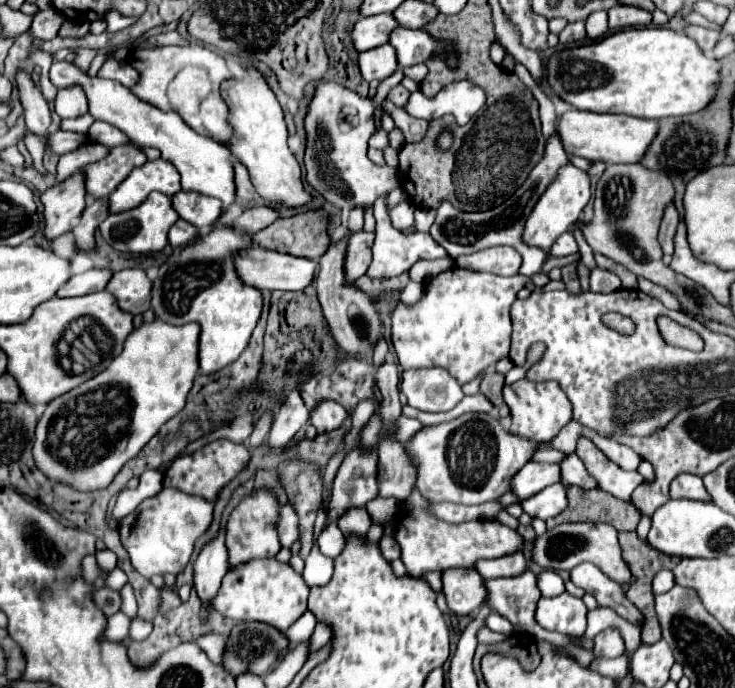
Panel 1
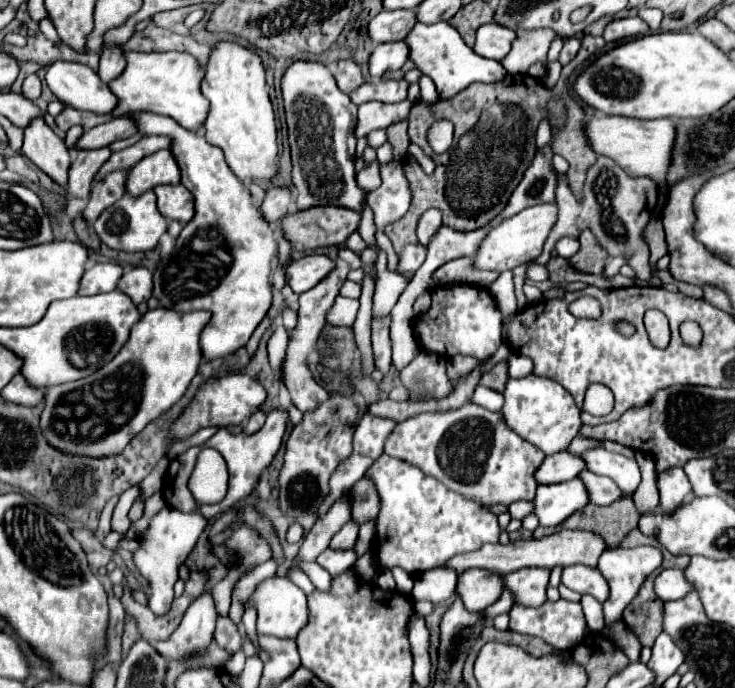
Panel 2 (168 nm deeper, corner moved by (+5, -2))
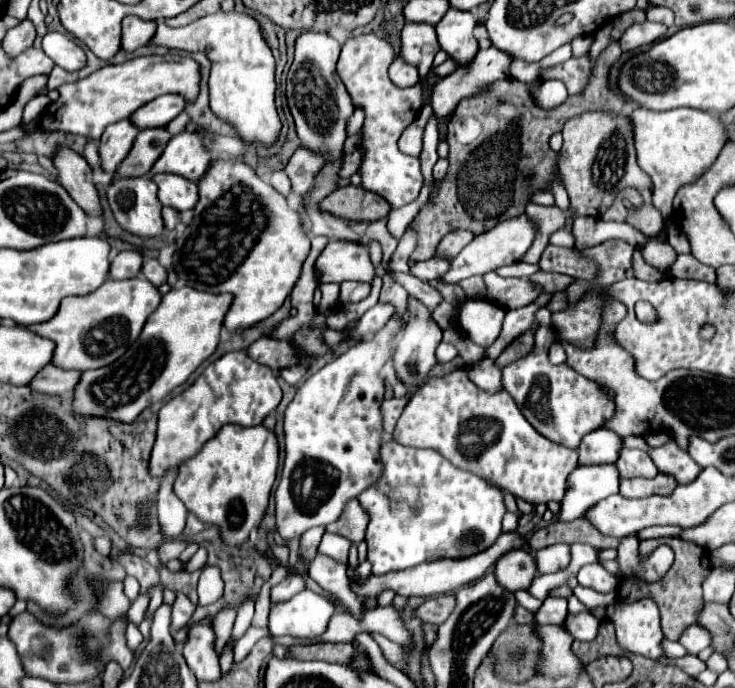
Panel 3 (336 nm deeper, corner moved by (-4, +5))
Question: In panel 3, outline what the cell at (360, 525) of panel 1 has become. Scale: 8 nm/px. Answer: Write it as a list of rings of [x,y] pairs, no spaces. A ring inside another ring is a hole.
[[[325,533],[323,535],[323,541],[319,545],[319,553],[331,557],[333,561],[339,561],[339,563],[347,563],[347,553],[349,553],[349,547],[353,543],[347,541],[345,537],[337,537],[337,535],[331,535],[331,533]]]

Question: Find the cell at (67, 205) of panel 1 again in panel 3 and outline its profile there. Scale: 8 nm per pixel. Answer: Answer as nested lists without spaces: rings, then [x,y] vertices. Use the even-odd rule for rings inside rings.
[[[123,119],[115,125],[109,125],[101,137],[99,155],[101,155],[101,167],[105,171],[115,171],[119,163],[127,157],[131,151],[131,145],[137,137],[137,129],[131,119]]]

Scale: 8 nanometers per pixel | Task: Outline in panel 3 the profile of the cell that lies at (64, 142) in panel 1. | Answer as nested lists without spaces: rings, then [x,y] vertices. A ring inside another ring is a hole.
[[[163,95],[151,101],[149,105],[143,105],[131,115],[131,121],[139,127],[159,127],[173,121],[179,113],[183,113],[187,107],[187,99],[181,95]]]

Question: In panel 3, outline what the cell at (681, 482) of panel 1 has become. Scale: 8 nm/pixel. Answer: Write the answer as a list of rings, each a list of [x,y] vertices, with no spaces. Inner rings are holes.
[[[627,437],[625,447],[643,449],[653,459],[657,469],[661,473],[673,475],[679,481],[679,485],[691,483],[701,471],[701,467],[695,461],[691,461],[689,453],[685,449],[679,449],[675,445],[675,441],[669,441],[669,443],[661,445],[661,447],[651,447],[651,445],[645,443],[643,437]]]

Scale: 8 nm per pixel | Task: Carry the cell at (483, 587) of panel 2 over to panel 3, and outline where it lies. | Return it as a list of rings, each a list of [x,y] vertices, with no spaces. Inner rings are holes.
[[[513,549],[511,553],[505,553],[495,567],[497,581],[509,589],[529,589],[533,583],[533,577],[537,575],[535,557],[531,553],[523,553],[523,549]]]

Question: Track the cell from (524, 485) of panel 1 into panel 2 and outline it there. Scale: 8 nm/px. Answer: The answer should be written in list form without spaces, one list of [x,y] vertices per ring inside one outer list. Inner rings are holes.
[[[558,452],[552,456],[546,456],[546,460],[540,464],[538,472],[534,472],[534,478],[538,484],[558,484],[576,478],[580,470],[584,470],[584,462],[580,456],[572,456],[568,452]]]

